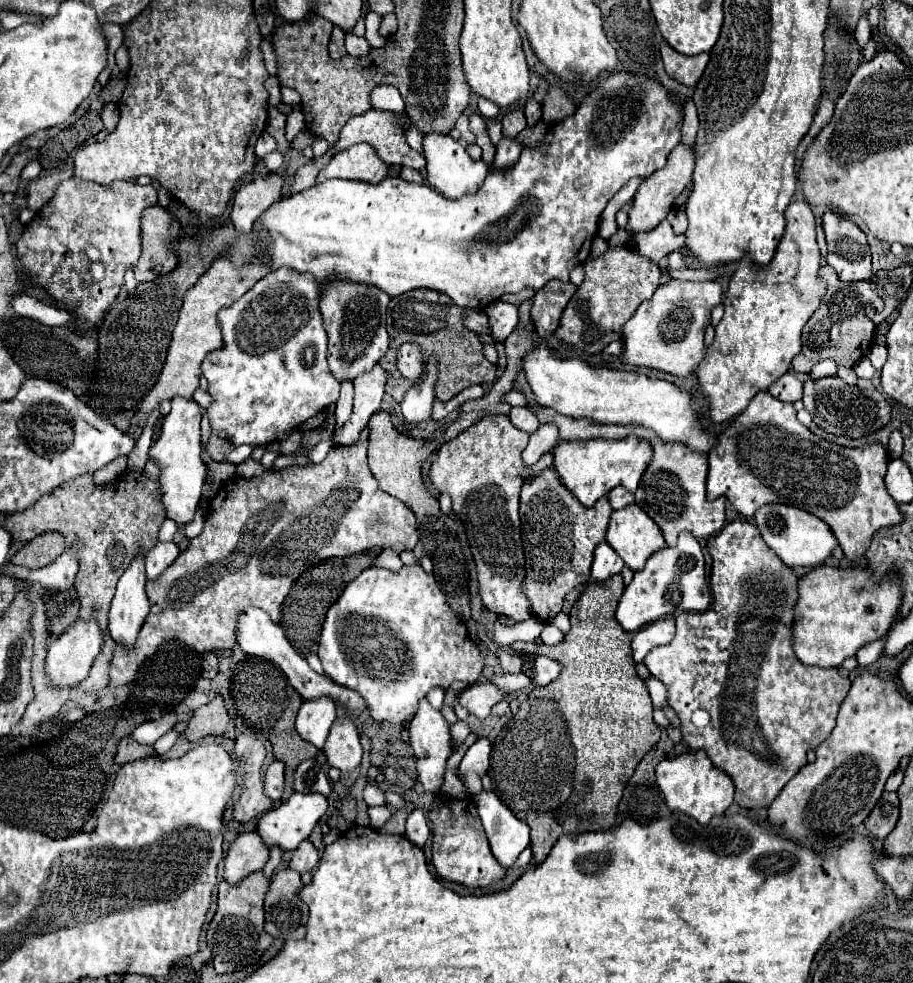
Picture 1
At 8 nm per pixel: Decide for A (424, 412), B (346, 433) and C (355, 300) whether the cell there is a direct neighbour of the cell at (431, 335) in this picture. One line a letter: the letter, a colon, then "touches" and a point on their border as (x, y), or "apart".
A: touches (437, 364)
B: touches (386, 381)
C: touches (386, 329)

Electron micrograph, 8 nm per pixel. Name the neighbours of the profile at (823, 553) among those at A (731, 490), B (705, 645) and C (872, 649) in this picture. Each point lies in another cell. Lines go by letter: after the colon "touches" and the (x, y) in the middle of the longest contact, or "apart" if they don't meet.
A: touches (802, 510)
B: touches (769, 546)
C: apart

